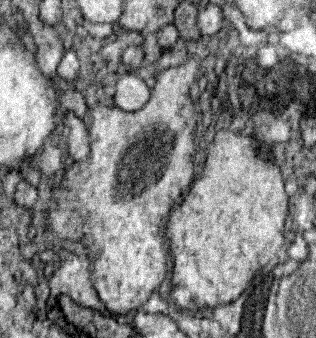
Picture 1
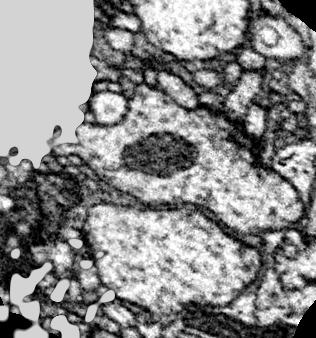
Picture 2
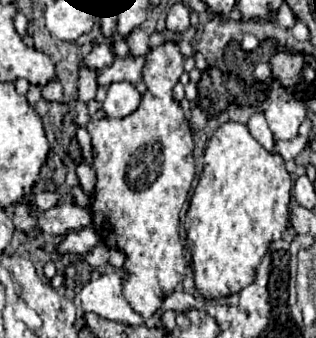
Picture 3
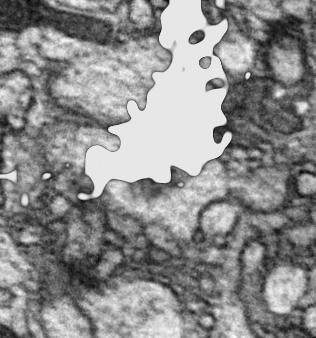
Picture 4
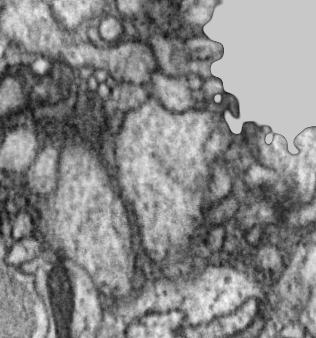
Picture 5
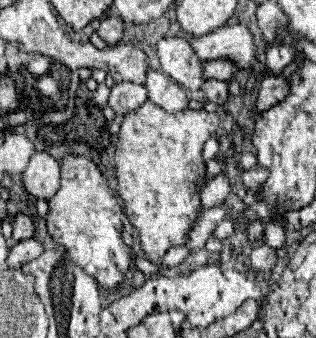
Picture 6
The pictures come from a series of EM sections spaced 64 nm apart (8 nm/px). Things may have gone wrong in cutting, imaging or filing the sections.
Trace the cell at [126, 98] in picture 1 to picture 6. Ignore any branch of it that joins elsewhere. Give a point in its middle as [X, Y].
[163, 91]

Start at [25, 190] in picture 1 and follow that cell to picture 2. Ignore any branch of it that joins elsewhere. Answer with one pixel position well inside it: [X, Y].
[237, 106]

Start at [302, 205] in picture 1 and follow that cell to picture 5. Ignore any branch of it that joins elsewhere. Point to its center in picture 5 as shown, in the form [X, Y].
[22, 226]

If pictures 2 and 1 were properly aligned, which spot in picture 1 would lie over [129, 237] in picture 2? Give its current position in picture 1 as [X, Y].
[230, 182]

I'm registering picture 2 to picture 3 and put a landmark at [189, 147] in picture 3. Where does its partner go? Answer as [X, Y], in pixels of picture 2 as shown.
[125, 191]

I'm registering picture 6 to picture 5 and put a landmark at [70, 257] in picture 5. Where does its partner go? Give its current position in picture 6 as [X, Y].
[70, 257]

